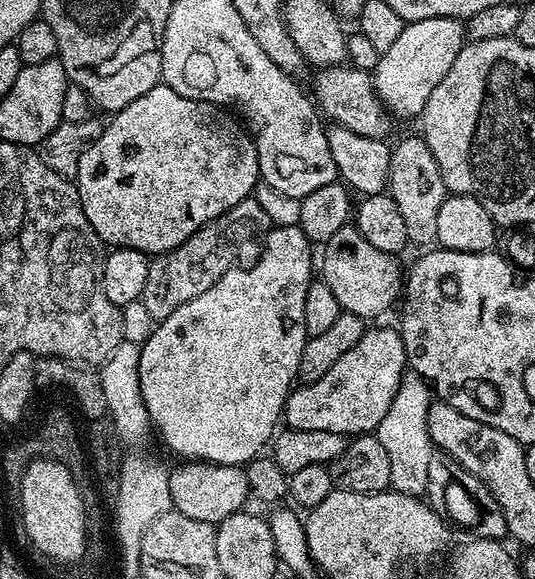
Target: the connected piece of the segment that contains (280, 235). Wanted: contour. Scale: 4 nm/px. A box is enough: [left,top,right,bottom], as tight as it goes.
[139,225,315,466]

